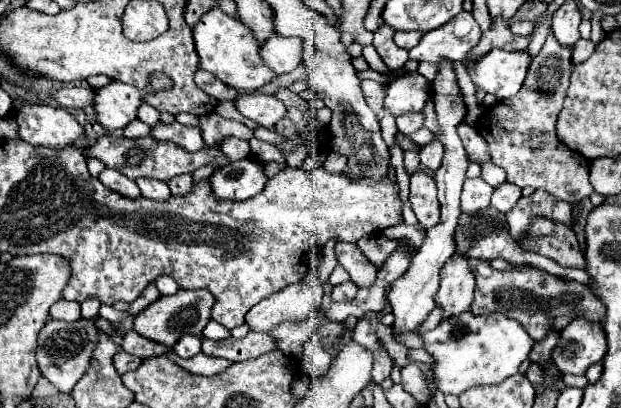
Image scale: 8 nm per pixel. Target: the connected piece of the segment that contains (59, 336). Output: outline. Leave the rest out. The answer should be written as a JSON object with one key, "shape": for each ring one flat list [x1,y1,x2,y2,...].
{"shape":[[80,318,76,322,62,322,62,320,48,320,40,334,38,334,38,348,36,348,36,362,40,374,54,384,60,392,70,392,74,384,82,378,84,370,90,364,92,350,98,340,98,328,92,320]]}

